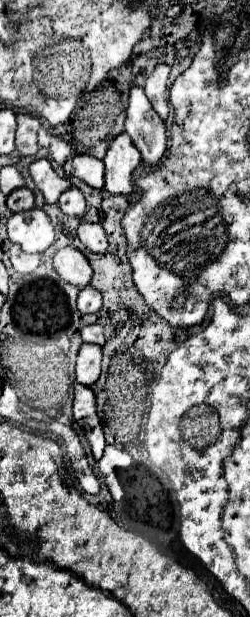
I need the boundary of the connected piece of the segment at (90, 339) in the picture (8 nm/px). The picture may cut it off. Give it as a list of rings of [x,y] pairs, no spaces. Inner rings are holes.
[[[88,325],[88,327],[84,327],[82,331],[80,331],[80,335],[82,335],[82,341],[86,341],[86,343],[96,343],[96,345],[104,345],[104,329],[102,329],[102,325]]]

